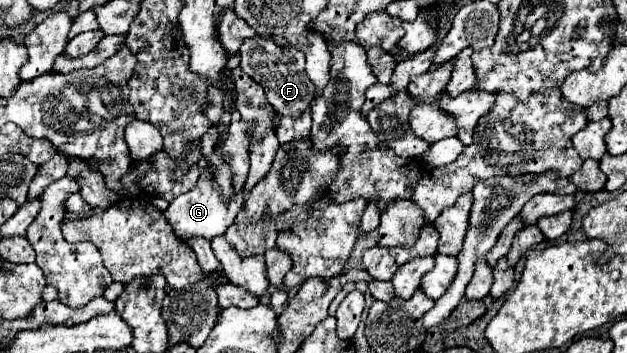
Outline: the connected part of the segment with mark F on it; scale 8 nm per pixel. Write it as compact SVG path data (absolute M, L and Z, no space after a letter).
M256 36L256 38L246 40L242 44L240 56L242 56L240 68L264 88L264 94L266 94L268 102L276 108L278 114L298 118L310 108L310 102L314 100L316 88L304 72L304 56L302 56L300 50L296 50L290 44L280 46L272 38Z

